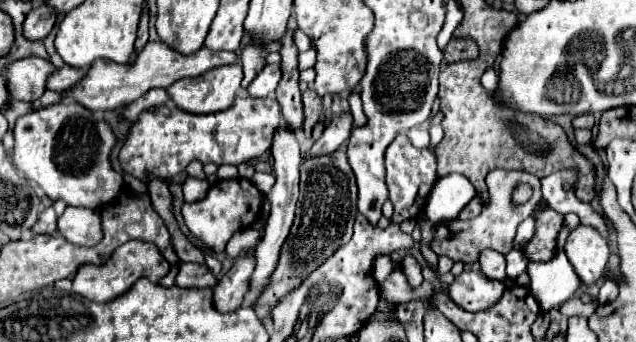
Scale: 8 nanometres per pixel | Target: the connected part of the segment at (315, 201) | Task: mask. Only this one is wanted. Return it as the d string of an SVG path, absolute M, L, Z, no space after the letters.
M339 148L331 156L307 158L301 164L301 184L295 222L281 248L279 264L271 276L269 286L253 304L255 312L265 318L281 296L297 288L315 268L319 268L337 248L347 244L353 236L353 222L357 216L357 186L353 170L347 162L345 150Z

